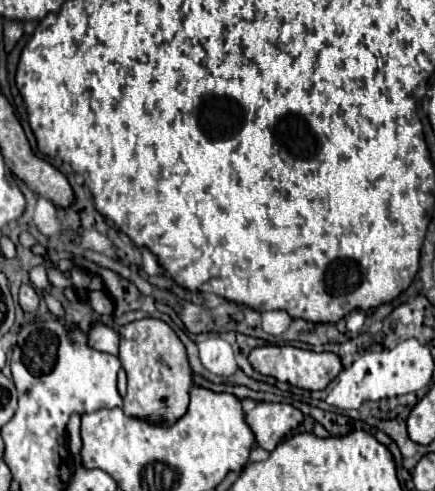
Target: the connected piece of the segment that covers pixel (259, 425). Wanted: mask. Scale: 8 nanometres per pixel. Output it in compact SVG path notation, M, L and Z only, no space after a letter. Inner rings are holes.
M257 404L245 414L245 422L255 434L255 442L263 450L275 450L275 446L287 436L289 430L297 428L303 414L291 404Z

